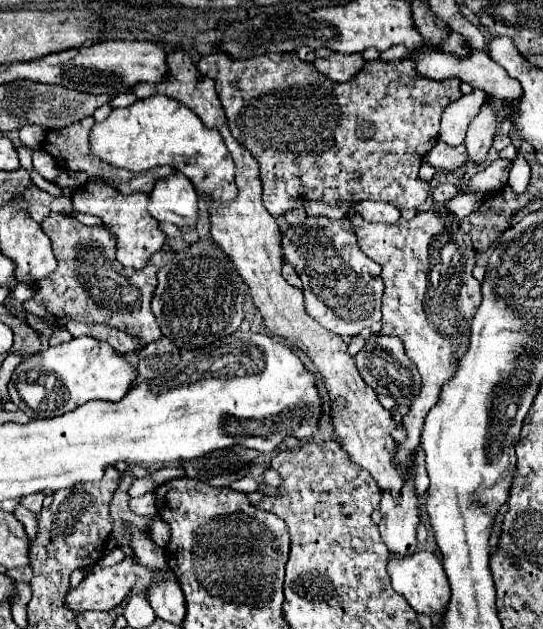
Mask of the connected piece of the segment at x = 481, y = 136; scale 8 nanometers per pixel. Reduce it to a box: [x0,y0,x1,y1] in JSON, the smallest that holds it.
[466,100,498,162]

